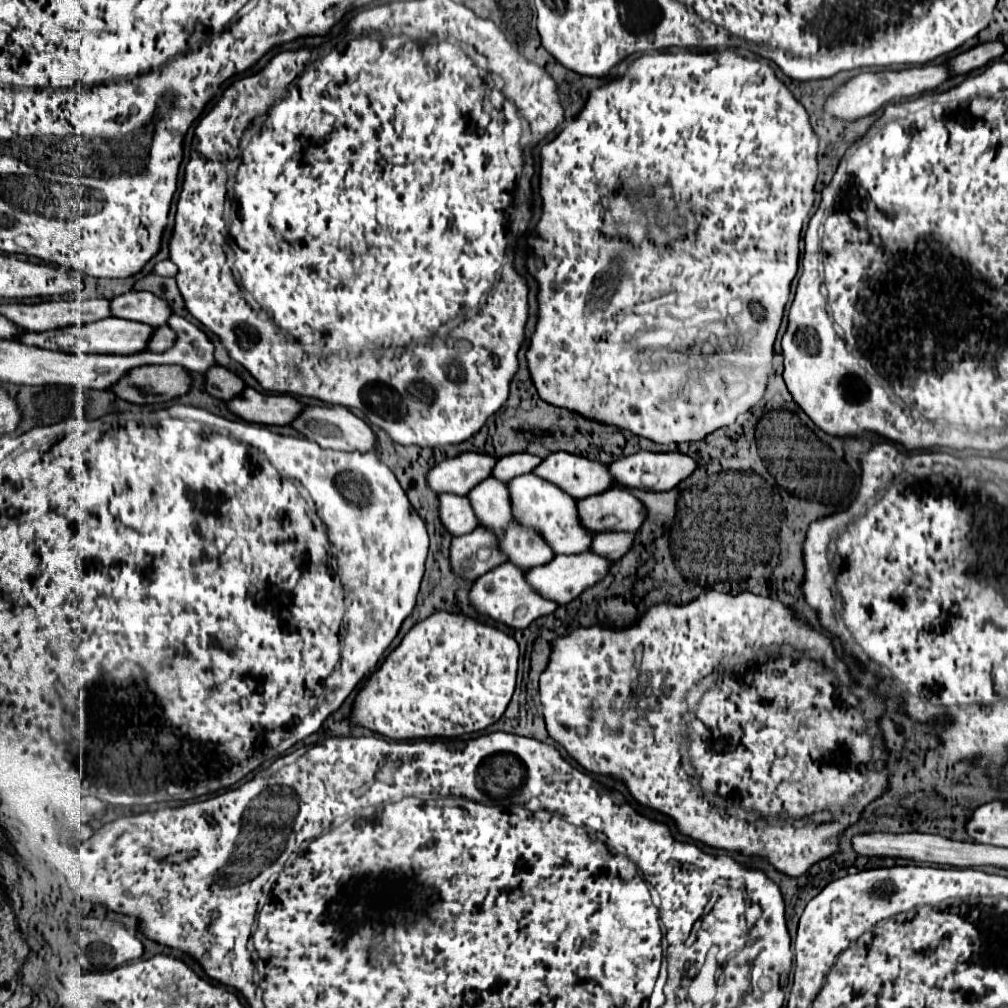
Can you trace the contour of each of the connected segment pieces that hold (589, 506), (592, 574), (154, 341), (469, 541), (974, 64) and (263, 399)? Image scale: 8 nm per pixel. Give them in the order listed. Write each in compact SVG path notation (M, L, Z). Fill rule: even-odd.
M609 488L591 498L577 500L577 510L581 524L591 532L605 530L601 518L607 514L617 516L617 524L613 526L617 532L633 532L643 522L643 506L639 506L635 496L625 488Z
M581 552L581 554L571 554L571 556L557 554L551 562L543 566L533 566L531 570L527 570L525 576L527 576L527 584L535 592L539 592L543 598L549 598L557 604L567 604L573 598L577 598L587 586L593 586L595 582L599 582L599 578L607 574L607 566L609 566L609 560L593 552Z
M163 324L163 326L155 328L153 336L147 342L147 350L149 352L163 352L163 350L167 350L173 344L173 340L175 340L173 330L167 324Z
M477 526L469 534L453 536L451 552L449 552L449 562L451 562L451 570L457 576L467 578L467 580L475 580L481 574L485 574L485 570L491 570L491 568L507 562L507 558L503 558L503 554L497 550L495 536L487 528ZM481 546L491 550L491 556L485 562L477 558L477 550Z
M987 42L987 44L979 44L967 52L961 52L957 54L955 58L951 58L947 62L947 68L951 70L951 78L953 76L959 76L959 74L967 74L975 68L981 68L985 66L989 60L993 58L999 58L1001 54L1005 52L1005 46L1001 42Z
M245 388L243 394L227 400L227 408L243 418L245 422L255 424L289 424L291 418L299 412L299 402L287 394L263 394Z

